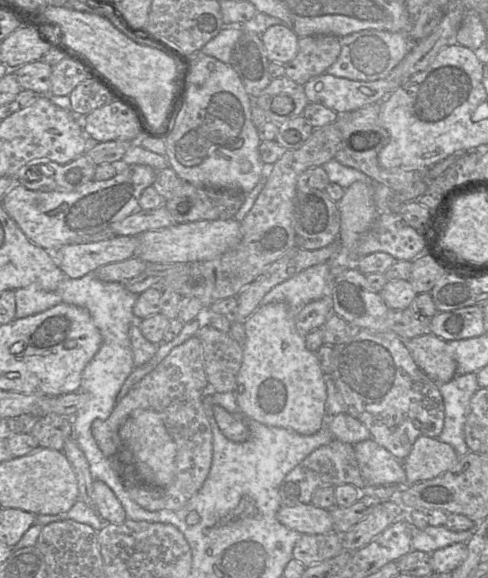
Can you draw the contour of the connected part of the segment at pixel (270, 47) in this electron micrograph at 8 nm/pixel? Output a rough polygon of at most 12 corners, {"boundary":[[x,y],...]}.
{"boundary":[[285,24],[261,39],[270,62],[285,65],[298,53],[299,37]]}

